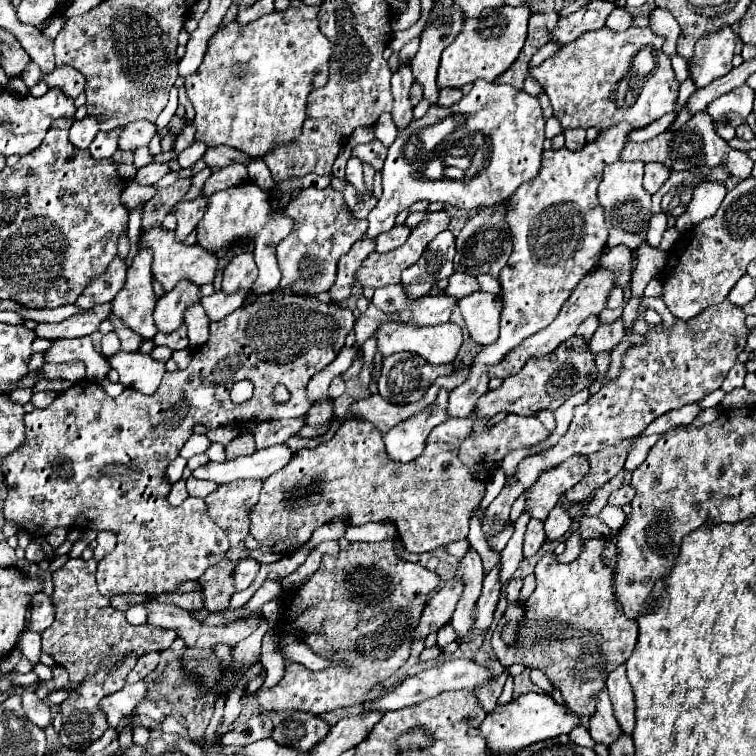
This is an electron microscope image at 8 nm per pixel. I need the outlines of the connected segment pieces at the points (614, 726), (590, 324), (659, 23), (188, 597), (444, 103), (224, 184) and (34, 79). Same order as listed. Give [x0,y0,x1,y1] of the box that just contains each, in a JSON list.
[[589,690,621,746],[575,316,597,342],[649,8,681,56],[157,592,203,612],[439,88,463,108],[201,164,247,196],[21,64,41,88]]

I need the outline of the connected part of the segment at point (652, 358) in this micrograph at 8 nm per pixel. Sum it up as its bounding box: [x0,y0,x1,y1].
[481,300,749,550]

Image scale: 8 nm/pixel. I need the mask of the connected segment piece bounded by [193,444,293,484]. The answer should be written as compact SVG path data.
M279 444L273 448L257 450L249 456L239 456L231 462L229 460L219 462L219 464L207 462L205 466L199 466L197 470L193 470L193 476L201 478L201 480L211 480L215 484L247 480L247 478L249 480L265 480L273 472L281 470L281 466L285 466L285 462L291 456L293 456L293 450Z

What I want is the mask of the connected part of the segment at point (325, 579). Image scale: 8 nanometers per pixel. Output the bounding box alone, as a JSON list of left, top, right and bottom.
[253,540,439,714]

